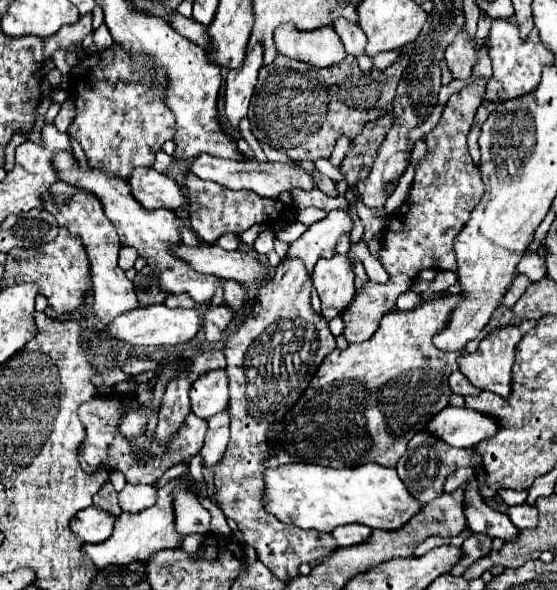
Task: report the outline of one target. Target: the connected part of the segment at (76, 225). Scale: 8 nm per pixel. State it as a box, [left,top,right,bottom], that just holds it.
[44,184,138,326]

